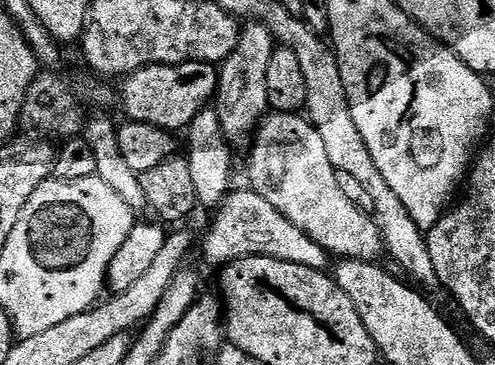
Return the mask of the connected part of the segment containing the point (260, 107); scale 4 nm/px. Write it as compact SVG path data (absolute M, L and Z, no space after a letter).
M253 21L241 29L234 52L219 67L220 83L216 85L214 109L233 147L247 147L253 141L258 123L269 113L266 71L270 68L270 56L276 49L278 43L271 32L260 22Z

